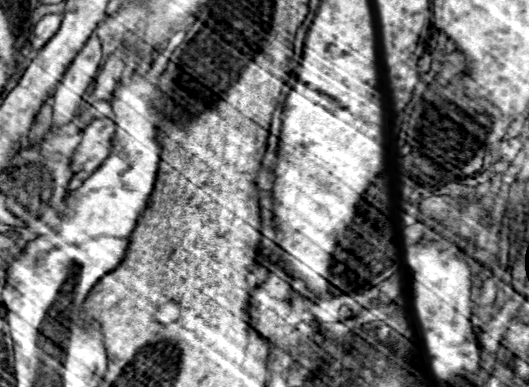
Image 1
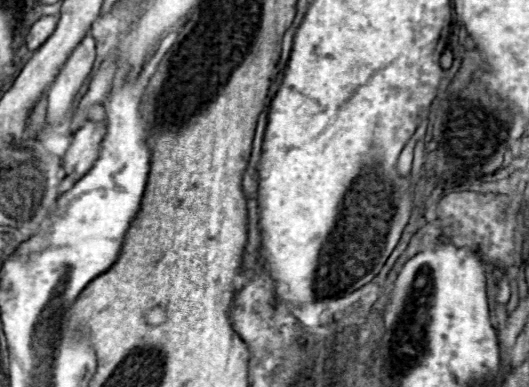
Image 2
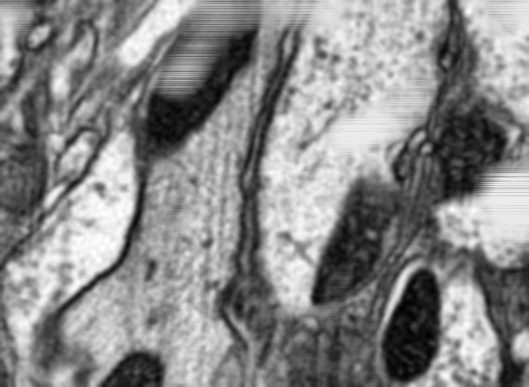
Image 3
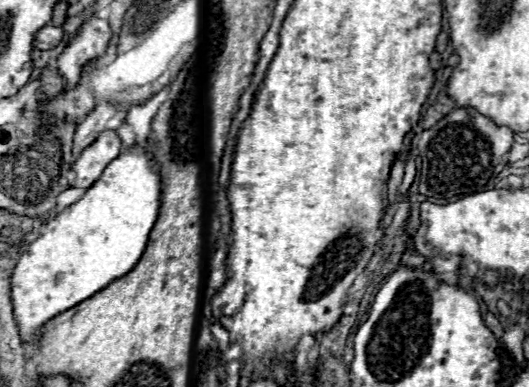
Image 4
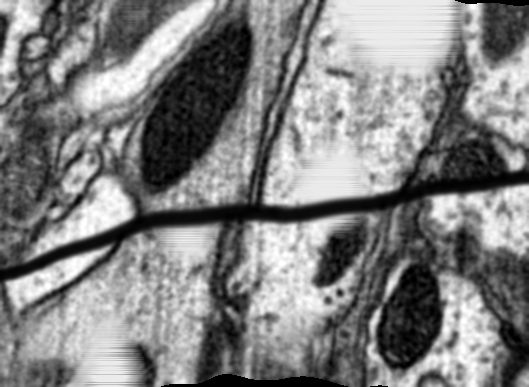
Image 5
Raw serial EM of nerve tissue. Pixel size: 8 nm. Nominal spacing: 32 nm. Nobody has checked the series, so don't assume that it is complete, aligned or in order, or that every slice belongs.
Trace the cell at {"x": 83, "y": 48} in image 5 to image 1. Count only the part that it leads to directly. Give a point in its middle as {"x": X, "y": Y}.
{"x": 67, "y": 103}

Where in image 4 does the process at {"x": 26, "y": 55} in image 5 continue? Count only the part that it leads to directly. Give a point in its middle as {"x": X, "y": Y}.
{"x": 48, "y": 37}

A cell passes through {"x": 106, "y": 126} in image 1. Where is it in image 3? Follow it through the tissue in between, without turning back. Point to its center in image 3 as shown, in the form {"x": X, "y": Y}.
{"x": 74, "y": 163}

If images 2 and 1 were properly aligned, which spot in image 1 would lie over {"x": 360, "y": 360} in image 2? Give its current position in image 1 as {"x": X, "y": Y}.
{"x": 380, "y": 356}

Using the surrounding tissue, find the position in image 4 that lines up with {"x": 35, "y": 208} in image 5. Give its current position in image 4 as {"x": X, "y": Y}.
{"x": 47, "y": 193}

